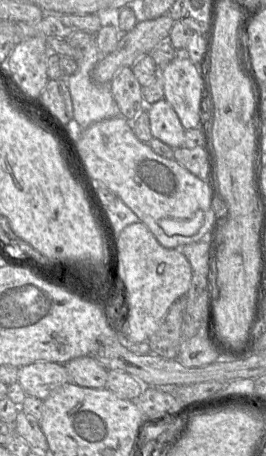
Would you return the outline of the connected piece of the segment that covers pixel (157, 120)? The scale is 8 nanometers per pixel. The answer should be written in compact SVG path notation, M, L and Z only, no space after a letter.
M166 99L152 104L148 114L153 138L160 140L172 149L184 146L185 129L177 113Z

